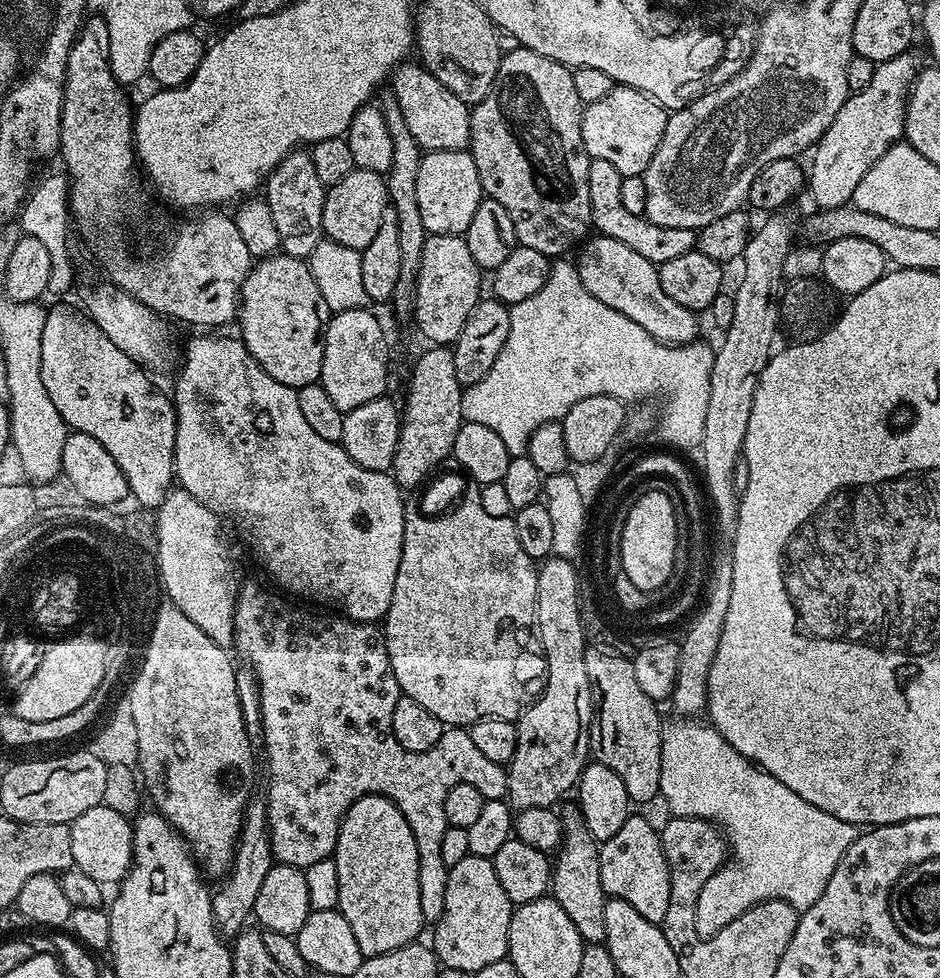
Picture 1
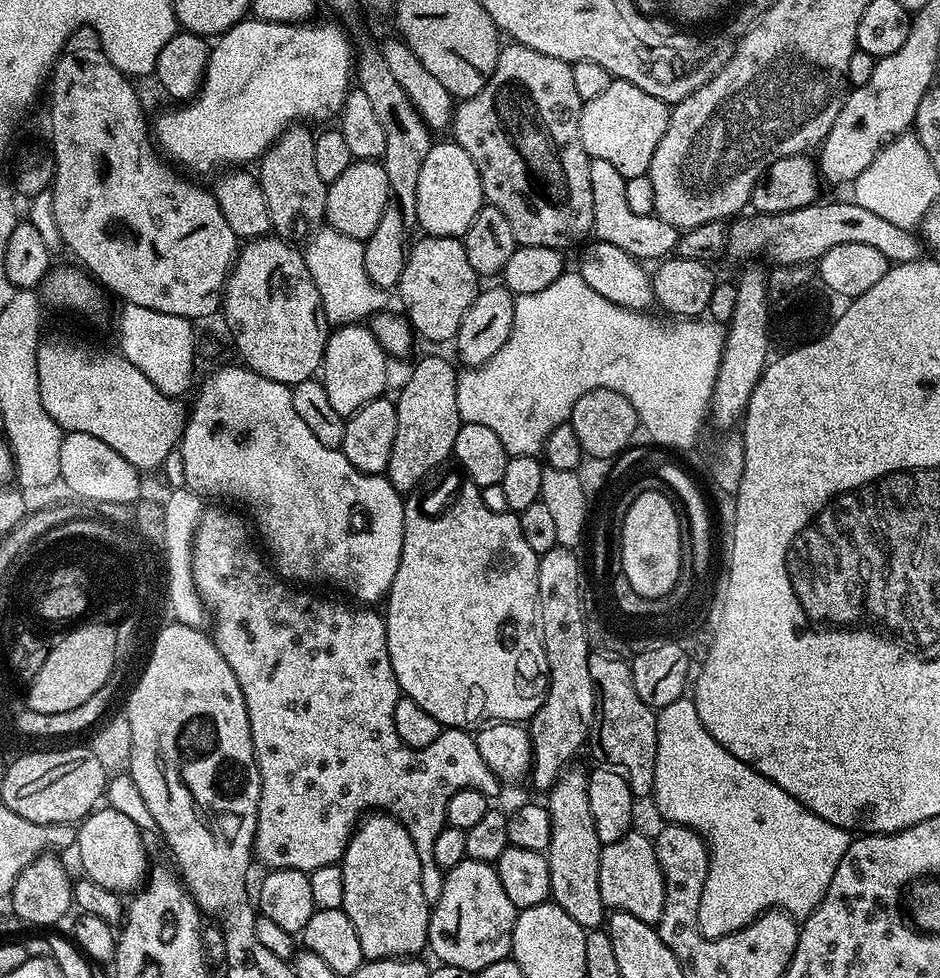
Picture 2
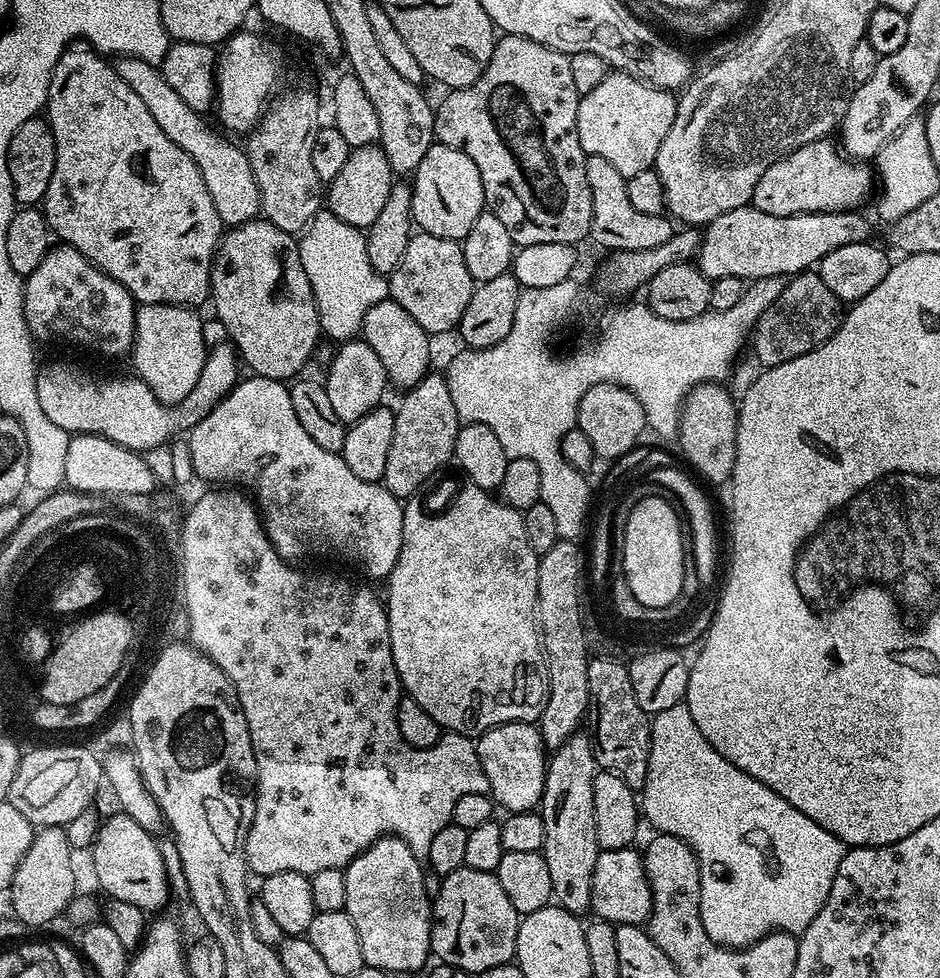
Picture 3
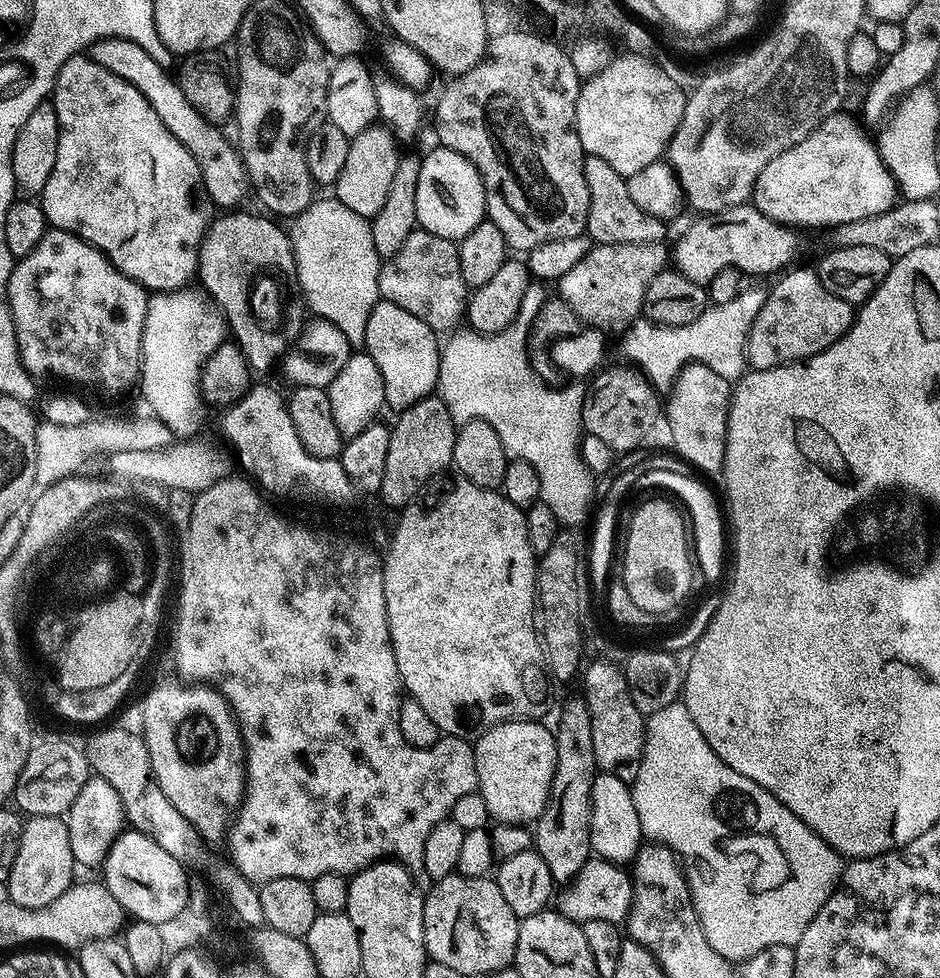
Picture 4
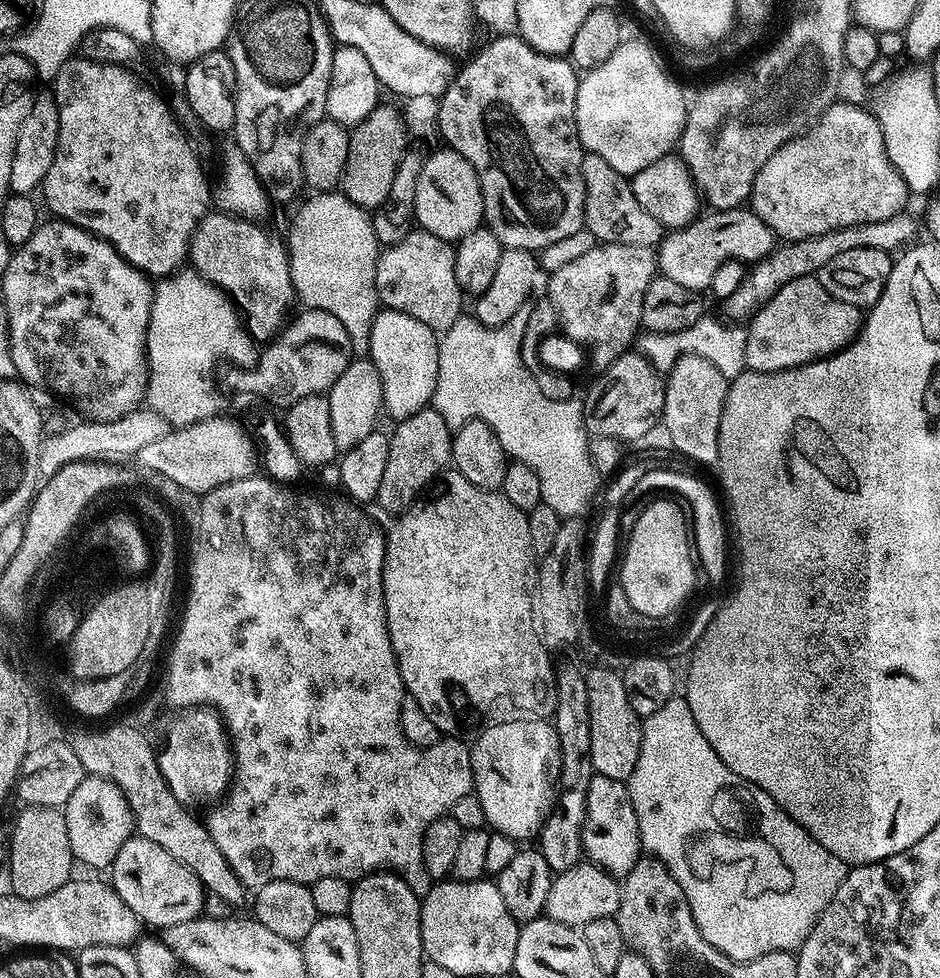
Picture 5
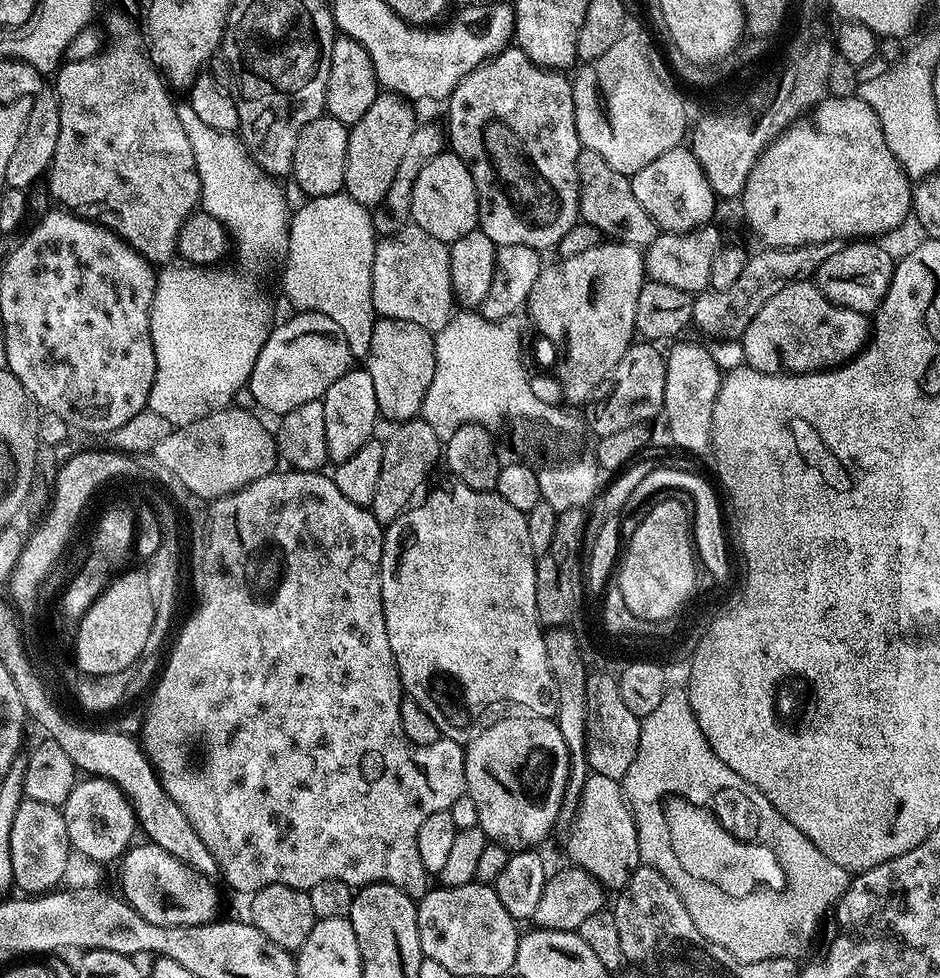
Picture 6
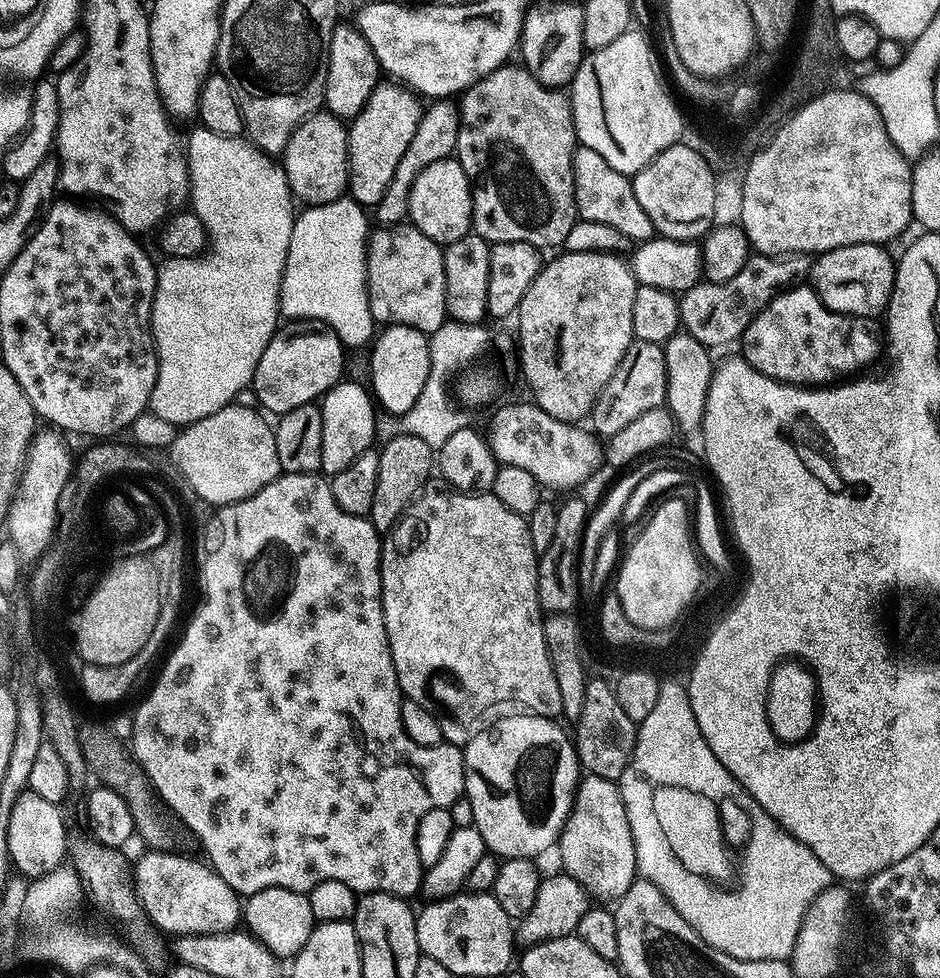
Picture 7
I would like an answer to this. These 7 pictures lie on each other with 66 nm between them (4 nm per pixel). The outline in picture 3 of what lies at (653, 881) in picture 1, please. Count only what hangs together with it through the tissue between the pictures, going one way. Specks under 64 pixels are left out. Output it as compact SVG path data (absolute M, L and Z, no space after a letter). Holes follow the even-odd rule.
M635 847L601 850L594 866L594 876L590 886L590 912L595 919L609 920L612 924L647 925L652 912L652 891L646 878L644 857Z

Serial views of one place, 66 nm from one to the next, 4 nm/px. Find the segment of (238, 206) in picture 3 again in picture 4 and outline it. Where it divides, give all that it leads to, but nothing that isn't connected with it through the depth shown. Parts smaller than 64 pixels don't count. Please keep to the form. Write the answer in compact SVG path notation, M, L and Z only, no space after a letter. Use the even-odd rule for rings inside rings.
M102 38L91 44L86 49L86 54L94 62L98 62L98 66L128 80L130 86L134 86L134 90L138 90L142 94L142 98L146 98L146 102L150 102L150 106L154 106L154 114L158 114L158 118L162 118L166 130L170 130L170 134L174 134L174 138L178 138L178 142L182 142L182 146L186 146L186 150L190 150L190 154L194 154L194 162L198 162L202 182L217 209L236 210L243 205L240 203L250 196L250 181L248 172L244 168L244 159L240 157L239 147L233 141L232 144L228 141L228 136L220 129L223 127L219 123L202 118L202 114L198 114L198 110L194 110L194 106L190 106L190 102L186 102L186 94L182 94L182 90L176 85L175 75L165 65L154 62L154 58L150 58L150 54L146 54L146 50L142 50L142 46L138 46L138 42L130 42L126 38Z

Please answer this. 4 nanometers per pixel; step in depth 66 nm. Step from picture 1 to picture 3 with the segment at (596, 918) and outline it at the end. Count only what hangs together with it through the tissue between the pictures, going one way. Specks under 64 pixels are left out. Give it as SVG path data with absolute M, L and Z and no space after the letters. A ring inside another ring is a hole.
M577 734L556 748L546 764L544 793L538 813L544 827L542 854L550 870L552 895L559 907L573 914L591 909L590 886L601 852L594 830L594 778L598 771L591 735Z

